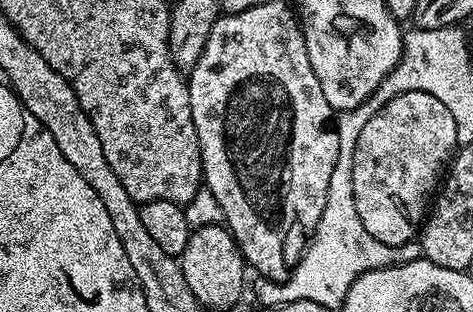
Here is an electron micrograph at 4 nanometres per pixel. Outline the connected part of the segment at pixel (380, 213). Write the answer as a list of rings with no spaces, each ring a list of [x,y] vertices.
[[[401,92],[370,118],[355,142],[351,182],[359,222],[371,238],[399,247],[418,235],[439,177],[457,147],[455,118],[435,94]]]

